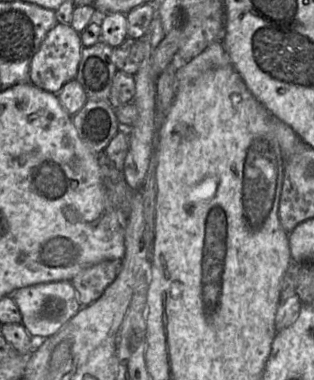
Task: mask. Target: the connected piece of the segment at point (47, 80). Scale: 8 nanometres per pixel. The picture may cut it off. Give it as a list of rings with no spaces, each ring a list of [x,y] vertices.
[[[57,23],[31,60],[29,82],[58,94],[65,83],[75,79],[82,48],[80,33],[70,24]]]

